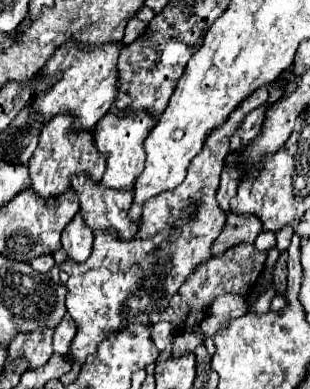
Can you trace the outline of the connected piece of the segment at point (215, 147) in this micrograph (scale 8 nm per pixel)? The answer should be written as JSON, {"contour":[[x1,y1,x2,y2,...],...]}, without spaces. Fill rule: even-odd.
{"contour":[[270,86,260,88,258,92,254,92,254,96,250,96,250,100,246,100,246,104,242,104,238,112,234,112,226,128,218,128,218,132,212,132,208,136,202,152,190,162,186,180,178,188,166,190,146,202,142,228,138,230,134,240,120,242,116,236,98,232,94,240,94,250,86,264,74,264,72,260,66,260,60,266,60,270,70,276,66,282,66,308,78,324,78,332,70,344,68,354,72,362,84,364,86,358,98,350,98,344,102,340,126,328,128,322,148,324,148,314,166,310,172,296,188,280,188,276,212,256,210,248,222,232,226,220,226,214,218,208,216,190,220,172,224,168,224,156,230,152,230,136,232,132,236,132,244,116,250,110,264,106,268,98],[194,206,198,206,198,214,194,222,184,226,186,232,180,232,180,228,174,230,174,222,182,216,188,216]]}

